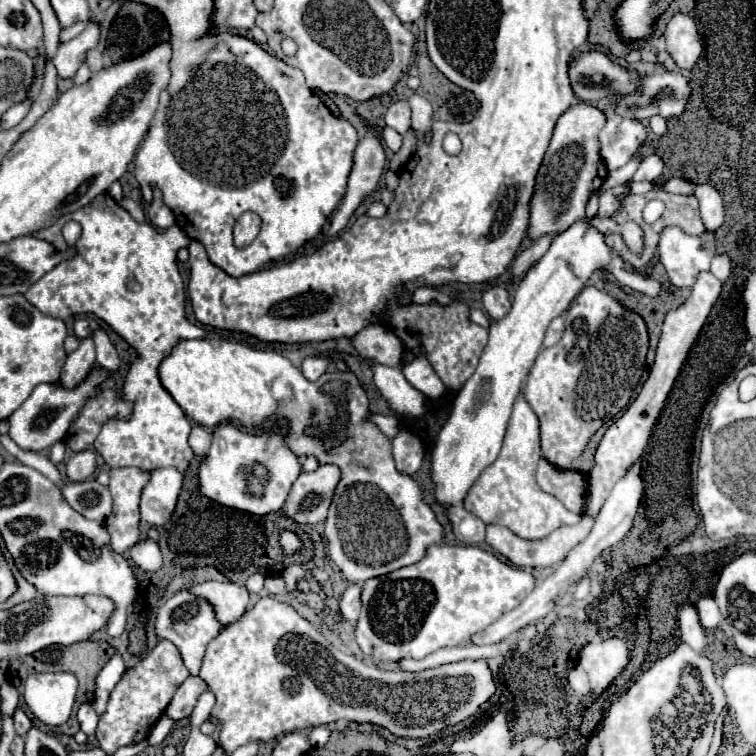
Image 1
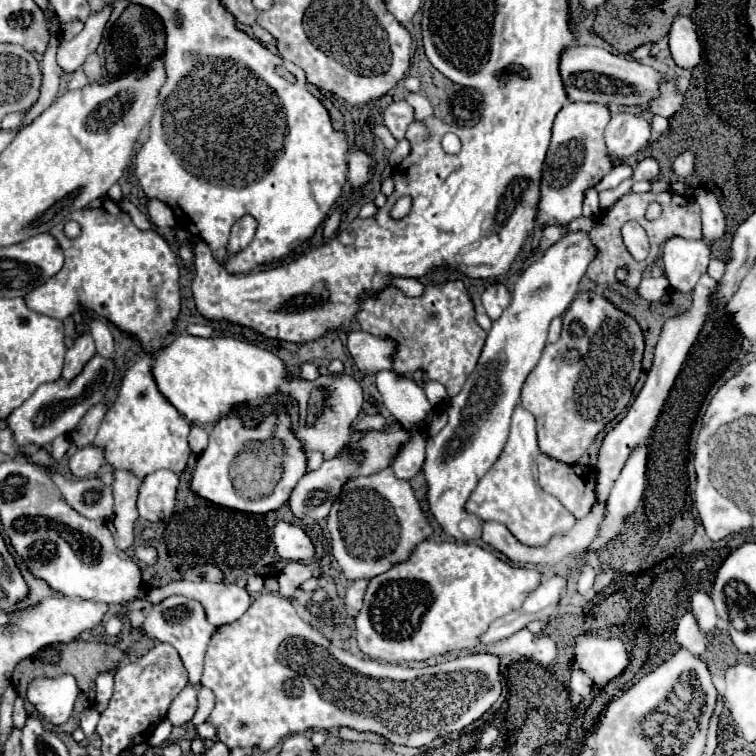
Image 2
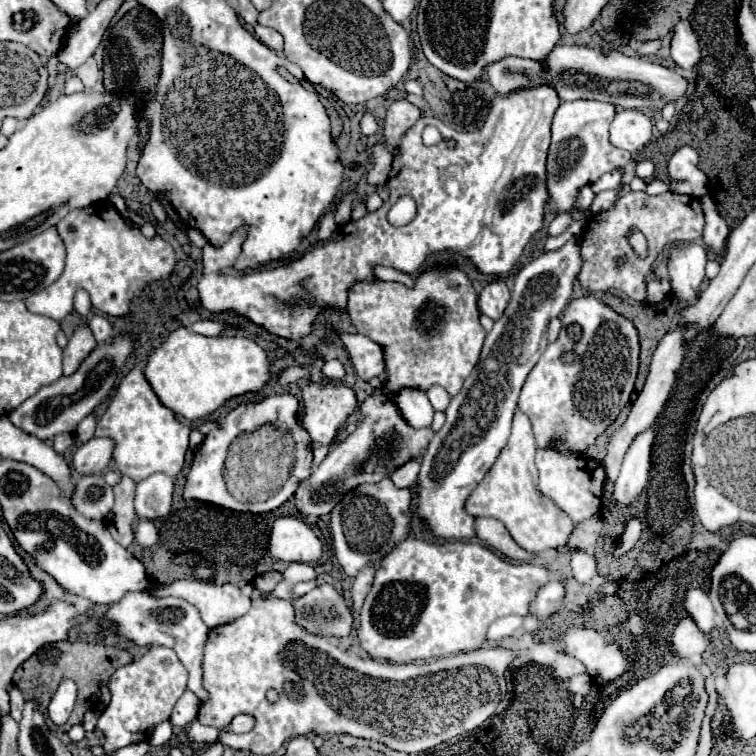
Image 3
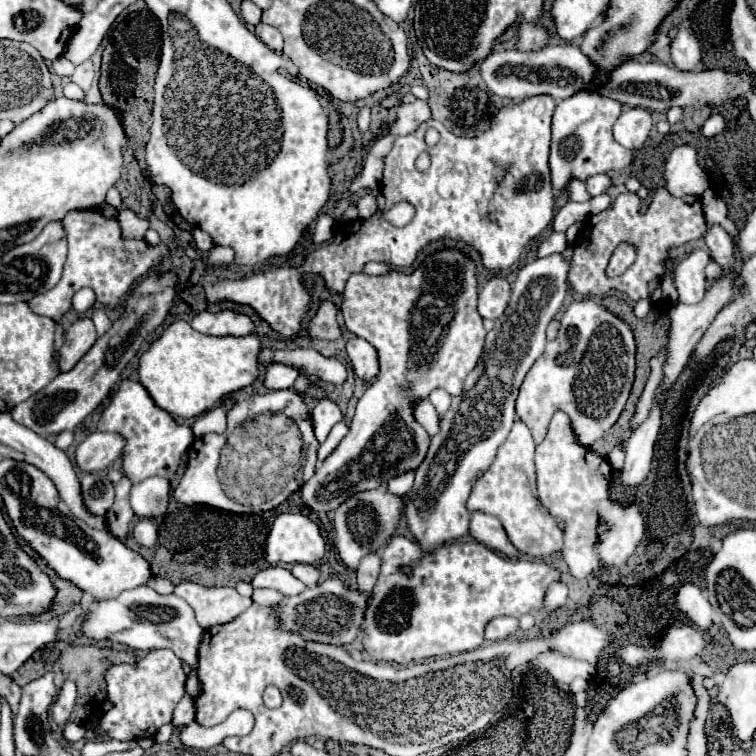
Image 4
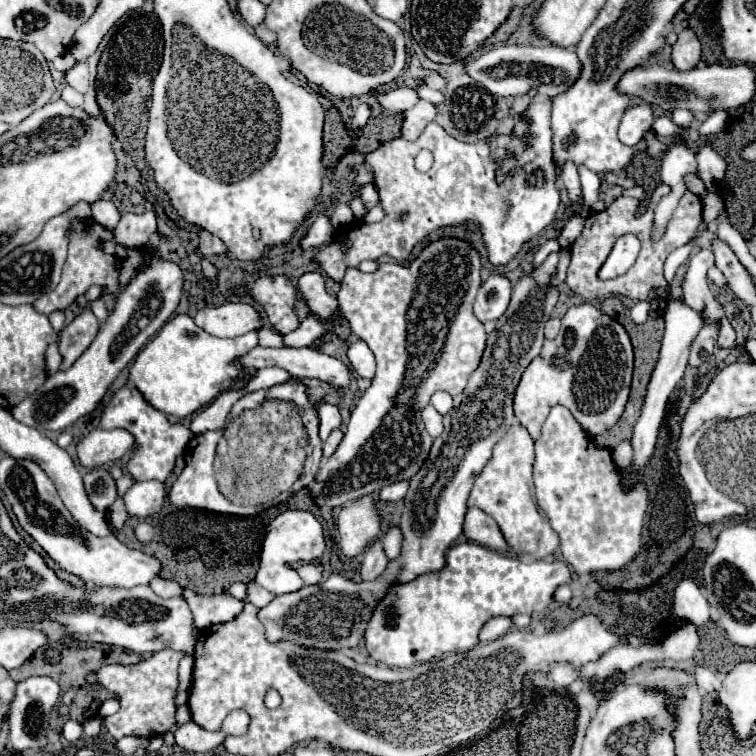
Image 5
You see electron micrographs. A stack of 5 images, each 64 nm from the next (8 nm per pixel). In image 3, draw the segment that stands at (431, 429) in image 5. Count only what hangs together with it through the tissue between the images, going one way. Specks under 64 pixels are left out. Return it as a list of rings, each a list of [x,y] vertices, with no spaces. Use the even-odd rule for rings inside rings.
[[[402,388],[394,396],[394,404],[398,406],[400,416],[412,426],[412,428],[424,428],[432,424],[434,408],[420,388]]]

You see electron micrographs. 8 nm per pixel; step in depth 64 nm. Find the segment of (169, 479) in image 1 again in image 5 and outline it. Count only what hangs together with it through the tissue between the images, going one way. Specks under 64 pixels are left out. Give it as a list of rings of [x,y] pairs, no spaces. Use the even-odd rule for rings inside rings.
[[[158,480],[134,482],[132,488],[124,494],[124,504],[130,516],[148,518],[162,510],[166,498],[166,486]]]

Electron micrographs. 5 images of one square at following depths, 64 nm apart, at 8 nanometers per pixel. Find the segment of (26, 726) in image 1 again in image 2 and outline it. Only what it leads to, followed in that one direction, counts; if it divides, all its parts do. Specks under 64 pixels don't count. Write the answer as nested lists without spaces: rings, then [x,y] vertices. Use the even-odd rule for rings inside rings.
[[[16,698],[16,702],[14,702],[14,728],[22,730],[24,724],[26,724],[26,718],[28,718],[28,714],[26,714],[26,708],[24,708],[24,700]]]

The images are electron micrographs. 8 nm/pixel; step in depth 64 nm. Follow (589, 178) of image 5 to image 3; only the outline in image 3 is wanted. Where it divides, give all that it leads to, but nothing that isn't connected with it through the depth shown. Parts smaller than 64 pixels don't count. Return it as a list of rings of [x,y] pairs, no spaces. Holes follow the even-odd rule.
[[[612,170],[608,174],[604,174],[600,180],[596,180],[596,184],[592,184],[592,190],[594,192],[600,192],[600,190],[610,190],[610,188],[618,188],[620,182],[622,182],[622,170]]]

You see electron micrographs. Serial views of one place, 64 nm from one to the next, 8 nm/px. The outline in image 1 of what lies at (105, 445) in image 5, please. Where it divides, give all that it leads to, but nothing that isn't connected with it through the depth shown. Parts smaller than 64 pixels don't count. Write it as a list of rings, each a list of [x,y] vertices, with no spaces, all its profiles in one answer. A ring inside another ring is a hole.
[[[84,450],[84,452],[74,454],[68,460],[66,474],[68,474],[68,480],[72,480],[72,482],[84,482],[88,476],[94,474],[94,468],[96,468],[96,456],[94,456],[94,452]]]

